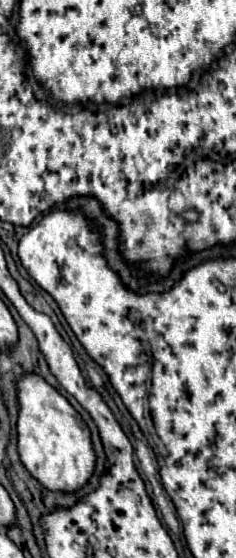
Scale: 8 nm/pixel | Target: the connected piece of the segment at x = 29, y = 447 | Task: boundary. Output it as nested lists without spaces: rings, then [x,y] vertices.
[[[24,373],[16,383],[18,401],[18,453],[24,467],[50,491],[76,491],[94,469],[94,449],[90,429],[80,413],[46,379],[36,373]]]

